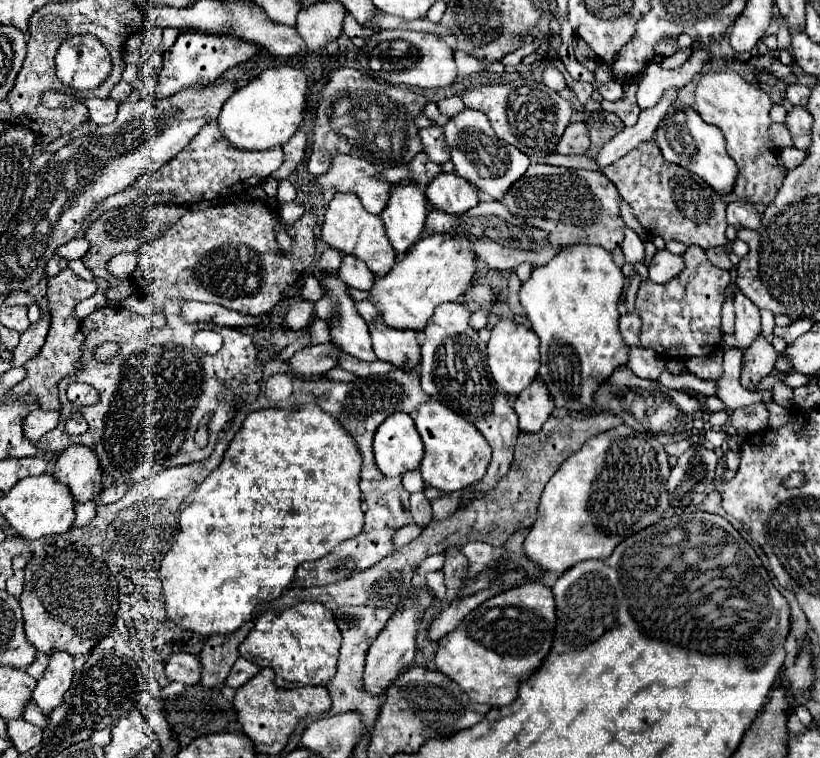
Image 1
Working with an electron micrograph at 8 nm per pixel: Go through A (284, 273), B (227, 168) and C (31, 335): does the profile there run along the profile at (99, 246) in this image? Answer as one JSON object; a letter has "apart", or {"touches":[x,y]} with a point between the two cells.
{"A":{"touches":[163,233]},"B":{"touches":[181,204]},"C":"apart"}

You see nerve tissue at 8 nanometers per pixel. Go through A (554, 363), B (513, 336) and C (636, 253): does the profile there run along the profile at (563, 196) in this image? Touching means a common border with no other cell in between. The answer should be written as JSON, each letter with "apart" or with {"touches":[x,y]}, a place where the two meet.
{"A":{"touches":[589,244]},"B":"apart","C":{"touches":[623,237]}}

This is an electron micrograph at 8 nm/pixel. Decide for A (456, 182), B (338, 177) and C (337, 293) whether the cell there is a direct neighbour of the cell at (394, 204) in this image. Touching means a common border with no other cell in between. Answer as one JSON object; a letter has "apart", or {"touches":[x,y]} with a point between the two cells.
{"A":{"touches":[426,201]},"B":{"touches":[388,199]},"C":"apart"}

